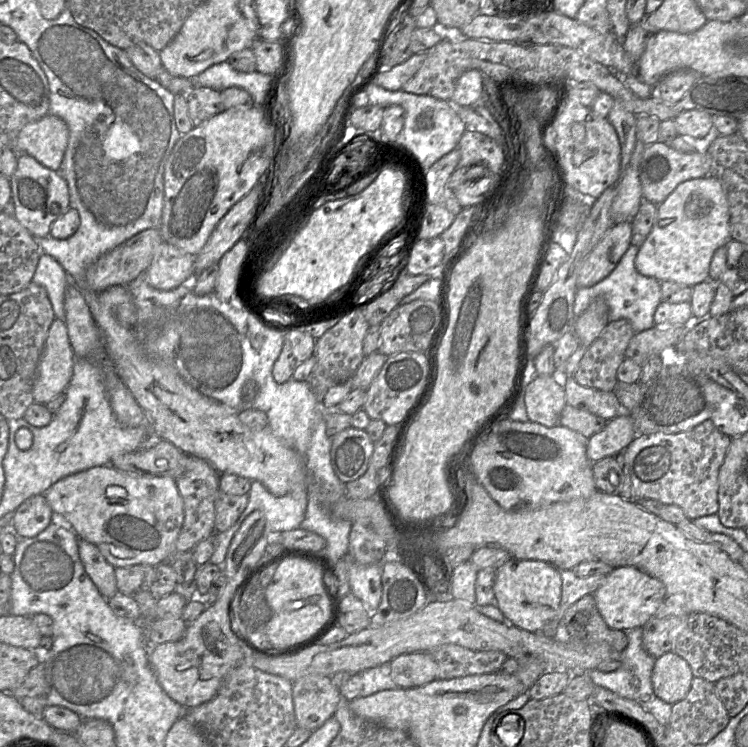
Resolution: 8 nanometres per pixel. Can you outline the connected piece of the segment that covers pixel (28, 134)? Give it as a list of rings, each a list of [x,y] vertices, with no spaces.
[[[50,113],[25,125],[17,139],[17,148],[43,166],[59,171],[69,139],[66,123]]]

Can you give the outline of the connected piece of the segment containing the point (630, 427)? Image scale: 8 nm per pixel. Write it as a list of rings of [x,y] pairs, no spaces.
[[[628,415],[616,416],[607,422],[604,429],[587,440],[586,454],[592,462],[605,457],[615,457],[635,438],[633,420]]]

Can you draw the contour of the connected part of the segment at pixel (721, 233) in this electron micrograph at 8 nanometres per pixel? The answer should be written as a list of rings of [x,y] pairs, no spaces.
[[[715,173],[680,183],[658,205],[652,229],[639,247],[637,271],[659,281],[672,281],[693,287],[709,279],[714,252],[732,240],[730,211],[721,180]]]

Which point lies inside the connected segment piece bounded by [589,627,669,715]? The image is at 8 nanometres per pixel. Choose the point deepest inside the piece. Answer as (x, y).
(632, 680)

